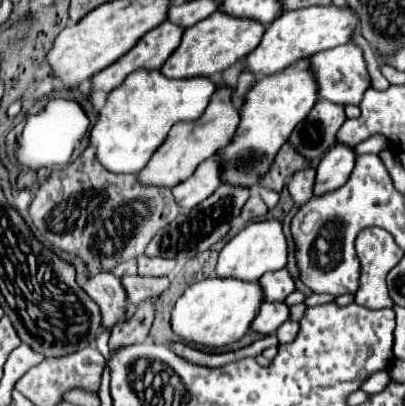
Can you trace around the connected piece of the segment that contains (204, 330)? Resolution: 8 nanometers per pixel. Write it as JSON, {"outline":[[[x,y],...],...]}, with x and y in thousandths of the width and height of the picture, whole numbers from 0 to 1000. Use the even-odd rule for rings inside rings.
{"outline":[[[506,685],[472,700],[442,729],[422,764],[422,808],[437,828],[472,847],[546,857],[556,847],[585,842],[610,818],[640,754],[644,714],[635,695],[600,695],[575,685]]]}

